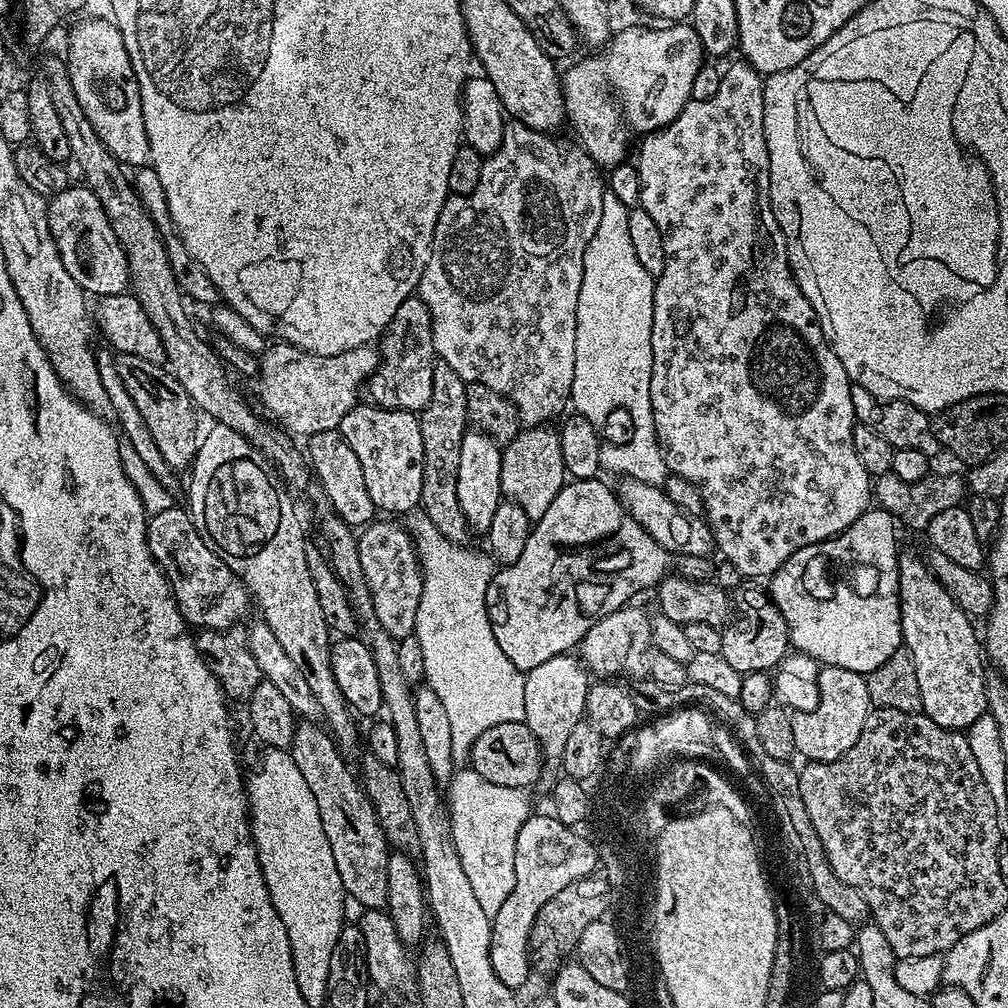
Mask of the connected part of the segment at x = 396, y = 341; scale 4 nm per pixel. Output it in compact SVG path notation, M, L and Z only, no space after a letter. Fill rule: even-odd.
M413 294L398 306L394 318L378 341L380 365L368 379L366 396L378 408L393 408L417 414L428 407L434 390L434 366L438 357L434 350L434 330L430 310L419 294Z

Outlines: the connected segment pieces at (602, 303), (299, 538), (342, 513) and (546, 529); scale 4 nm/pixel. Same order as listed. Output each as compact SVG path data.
M612 190L605 191L602 218L584 255L570 404L575 415L590 418L597 426L606 422L610 410L630 410L630 414L634 414L634 438L630 438L626 446L604 444L600 449L601 469L605 473L617 472L620 478L660 486L670 473L656 441L650 406L653 314L654 276L640 265L640 256L632 241L632 228L628 225L628 208Z
M213 423L208 433L203 433L199 441L196 456L192 459L188 480L188 504L198 534L203 536L212 550L238 574L238 578L248 587L248 595L260 607L259 614L278 638L279 645L299 670L302 670L307 685L318 698L323 723L332 735L332 740L346 758L352 758L356 747L361 747L362 732L356 729L357 717L349 708L338 682L334 682L332 669L332 645L326 618L322 618L322 609L318 602L318 593L314 591L314 582L310 578L310 566L306 558L309 545L304 541L304 532L300 529L300 520L296 517L296 508L292 505L289 489L280 473L262 451L254 447L242 433Z
M322 430L322 434L307 437L306 444L307 459L315 475L320 475L320 480L324 483L324 492L332 503L329 504L331 511L354 530L363 529L375 521L378 510L374 506L374 498L370 498L370 490L366 490L366 474L362 474L362 465L359 464L354 450L346 446L346 438L342 438L338 430Z
M569 479L564 489L550 502L546 514L535 521L532 533L526 538L526 547L513 564L497 567L486 590L486 610L494 638L502 646L502 654L527 674L549 658L571 653L583 640L590 626L597 624L606 614L625 607L639 592L655 589L665 576L673 571L673 553L668 552L620 503L620 497L603 484L603 479Z

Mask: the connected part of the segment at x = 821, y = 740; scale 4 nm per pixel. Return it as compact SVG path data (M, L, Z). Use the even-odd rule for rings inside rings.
M838 666L821 667L818 674L818 690L820 697L816 709L809 712L792 712L794 746L796 750L806 754L806 758L810 762L834 762L838 758L842 758L842 754L846 754L846 750L850 750L850 746L854 746L854 742L858 742L866 718L869 712L873 711L874 705L870 698L867 679L854 670L846 670Z

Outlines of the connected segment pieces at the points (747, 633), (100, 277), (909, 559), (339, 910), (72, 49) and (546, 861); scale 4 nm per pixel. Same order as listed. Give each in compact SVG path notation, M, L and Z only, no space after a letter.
M748 582L745 588L734 592L734 608L740 612L740 621L729 623L720 633L722 638L722 650L720 655L741 674L753 672L771 673L790 652L788 627L786 618L778 610L778 606L772 603L769 593L759 588L759 583Z
M69 186L51 197L48 200L48 229L54 238L54 246L58 246L62 266L66 266L70 278L74 278L85 293L92 295L93 292L96 298L103 298L129 291L131 271L127 255L114 236L106 210L91 189Z
M900 556L898 586L904 635L902 644L914 658L918 690L922 690L922 711L938 722L938 726L966 730L988 712L988 681L984 672L986 660L982 655L981 637L972 629L973 621L968 613L946 592L946 586L934 578L921 557L919 560L916 556Z
M260 744L246 756L246 791L248 793L248 811L250 813L250 823L252 825L252 842L256 846L258 862L262 866L262 878L266 878L266 890L270 890L270 902L274 902L274 910L278 910L278 918L282 918L282 926L286 926L286 934L290 938L290 950L294 958L294 978L298 978L298 990L304 992L306 1002L312 1000L324 1000L326 998L326 977L324 976L324 962L330 962L330 954L334 954L334 942L338 942L338 934L346 926L344 920L344 900L346 893L342 886L342 878L338 878L338 866L334 866L334 854L330 850L330 842L326 839L326 834L322 830L322 817L318 815L318 802L314 802L314 794L310 791L310 786L306 783L306 778L302 778L302 773L298 766L294 766L294 758L291 751L286 748L275 748Z
M105 18L84 20L74 25L68 36L66 63L69 81L77 96L75 106L85 112L106 150L124 166L147 165L151 152L150 142L146 138L146 122L142 118L140 87L126 50L126 42L115 23Z
M529 815L528 821L518 830L518 842L514 842L514 890L502 902L498 914L492 917L492 937L490 938L490 966L494 966L494 974L498 974L507 988L520 990L520 987L528 980L528 968L530 972L530 934L534 930L536 916L558 894L558 890L566 890L570 882L581 880L581 873L587 872L593 864L595 846L588 836L579 836L575 827L562 823L556 815L548 816Z

